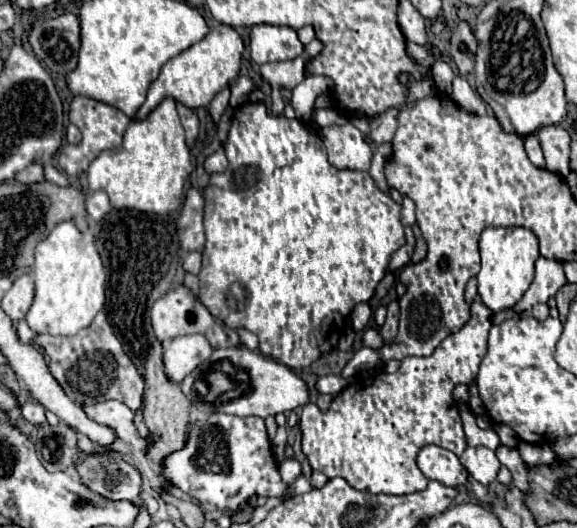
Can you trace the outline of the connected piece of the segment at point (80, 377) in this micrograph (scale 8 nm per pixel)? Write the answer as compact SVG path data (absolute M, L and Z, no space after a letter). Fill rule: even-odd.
M98 313L90 327L80 329L72 337L52 337L52 335L38 335L36 345L42 347L48 369L62 385L62 389L76 401L78 405L84 401L106 401L118 399L128 405L132 411L140 409L142 393L144 393L144 379L136 373L132 361L124 353L120 341L112 333L108 319L104 313Z

